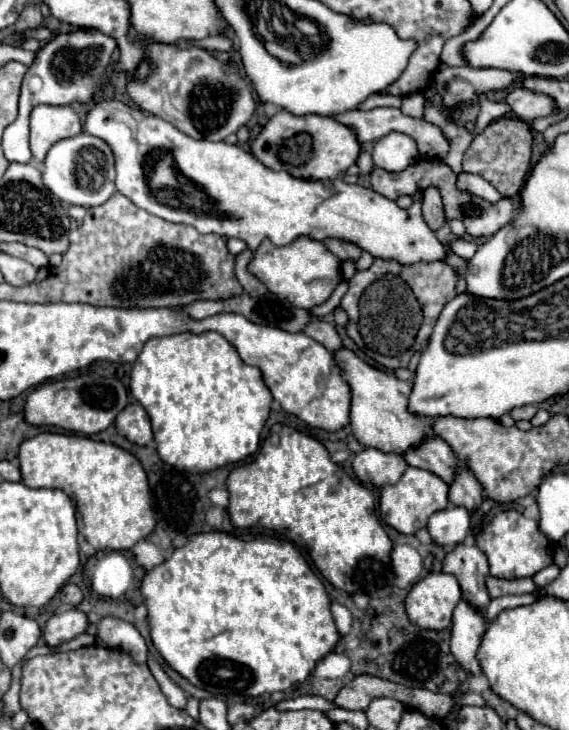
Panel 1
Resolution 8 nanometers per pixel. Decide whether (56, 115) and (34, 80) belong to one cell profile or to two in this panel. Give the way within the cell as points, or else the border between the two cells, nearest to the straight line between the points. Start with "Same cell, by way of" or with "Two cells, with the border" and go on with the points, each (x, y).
Two cells, with the border (30, 160), (28, 143), (30, 115), (31, 112), (35, 109), (35, 106), (41, 104), (51, 106), (76, 106)

